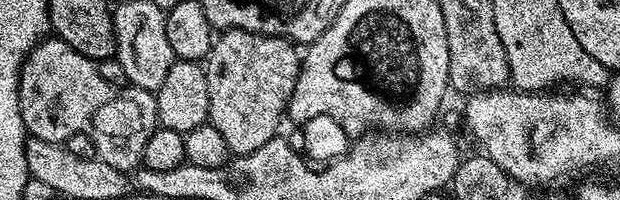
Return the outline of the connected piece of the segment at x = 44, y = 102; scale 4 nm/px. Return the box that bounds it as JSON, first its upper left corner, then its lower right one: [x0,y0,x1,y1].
[18,37,159,173]

